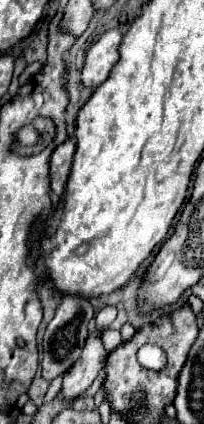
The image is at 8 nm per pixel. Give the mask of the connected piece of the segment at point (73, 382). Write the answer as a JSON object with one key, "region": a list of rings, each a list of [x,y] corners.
{"region":[[[95,328],[93,332],[89,332],[79,360],[71,366],[69,372],[65,372],[61,390],[67,400],[85,392],[93,384],[93,380],[99,376],[99,372],[103,370],[103,364],[107,358],[107,352],[105,352],[103,340],[101,340],[103,332],[105,332],[105,328]]]}

